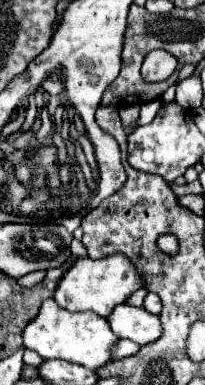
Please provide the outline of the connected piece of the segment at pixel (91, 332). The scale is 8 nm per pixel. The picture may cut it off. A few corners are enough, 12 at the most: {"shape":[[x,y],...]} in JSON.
{"shape":[[54,299],[22,333],[42,359],[88,369],[112,361],[118,337],[92,311]]}

